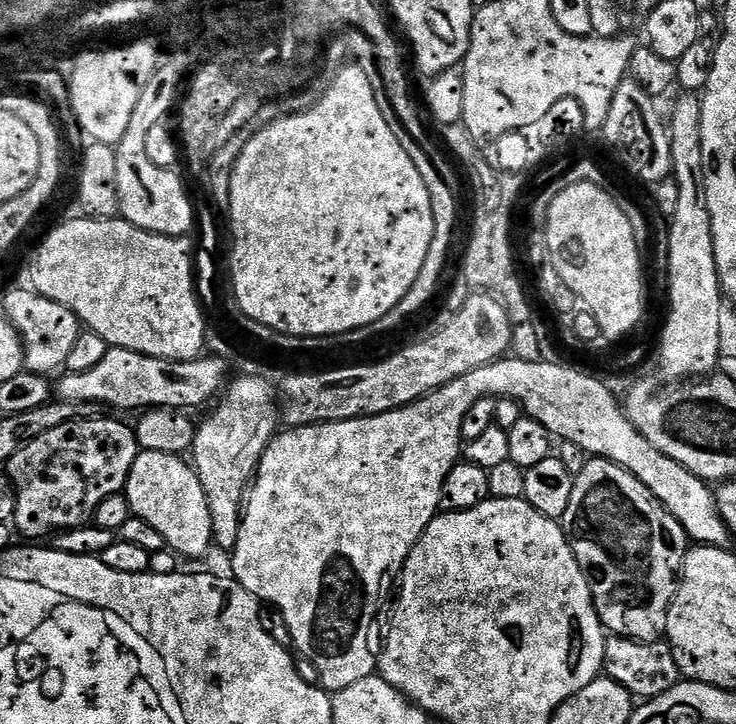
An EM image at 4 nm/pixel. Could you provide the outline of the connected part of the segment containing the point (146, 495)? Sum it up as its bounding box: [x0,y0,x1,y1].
[126,451,214,557]

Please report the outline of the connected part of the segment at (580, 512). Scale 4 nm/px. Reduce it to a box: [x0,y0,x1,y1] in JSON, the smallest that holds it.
[563,458,690,644]

